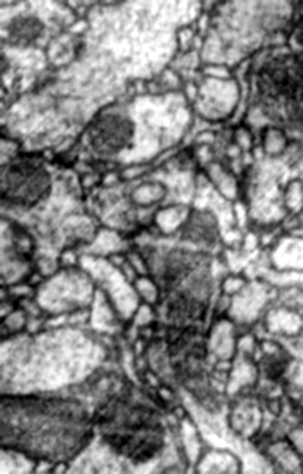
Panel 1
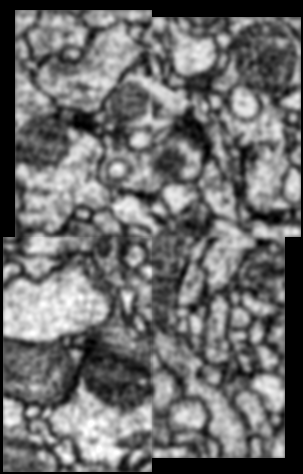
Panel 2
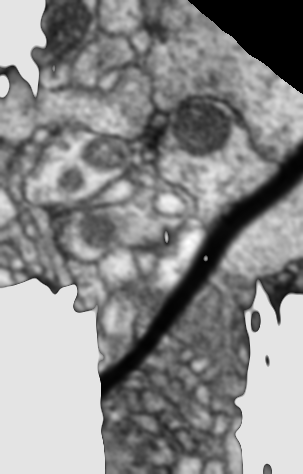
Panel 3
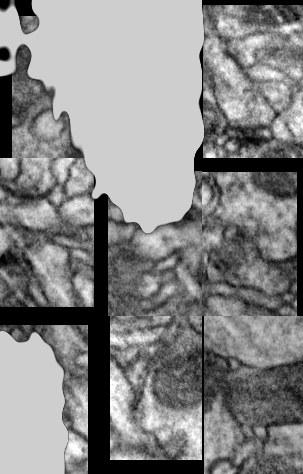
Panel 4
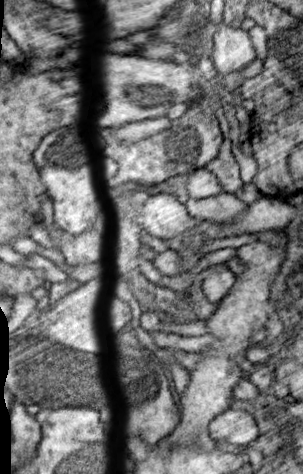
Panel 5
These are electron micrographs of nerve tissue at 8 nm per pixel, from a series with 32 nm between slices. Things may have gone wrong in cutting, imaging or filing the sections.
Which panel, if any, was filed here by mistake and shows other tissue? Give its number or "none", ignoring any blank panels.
none

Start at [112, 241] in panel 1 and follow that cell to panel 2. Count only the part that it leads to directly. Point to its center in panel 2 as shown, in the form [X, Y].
[130, 209]

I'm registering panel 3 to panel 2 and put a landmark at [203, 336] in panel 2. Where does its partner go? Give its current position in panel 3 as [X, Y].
[193, 391]

